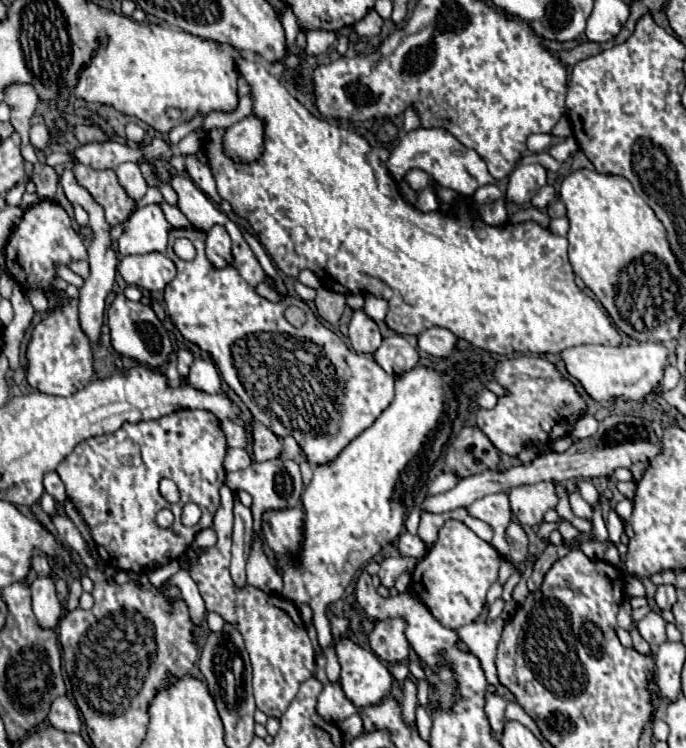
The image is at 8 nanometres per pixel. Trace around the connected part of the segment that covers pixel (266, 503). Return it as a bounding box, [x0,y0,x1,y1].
[225,460,303,532]

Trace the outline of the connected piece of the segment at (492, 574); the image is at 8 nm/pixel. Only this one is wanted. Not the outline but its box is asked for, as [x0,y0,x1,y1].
[407,520,501,630]

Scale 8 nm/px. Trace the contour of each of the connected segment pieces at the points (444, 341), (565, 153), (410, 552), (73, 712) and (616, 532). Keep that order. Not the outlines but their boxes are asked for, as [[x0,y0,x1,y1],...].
[[419,328,457,358],[550,138,577,163],[397,532,425,558],[47,696,81,732],[607,510,623,544]]

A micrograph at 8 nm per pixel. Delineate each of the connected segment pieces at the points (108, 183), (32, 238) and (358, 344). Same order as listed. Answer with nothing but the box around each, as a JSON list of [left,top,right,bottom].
[[73,162,137,226],[5,200,87,290],[349,310,381,352]]

